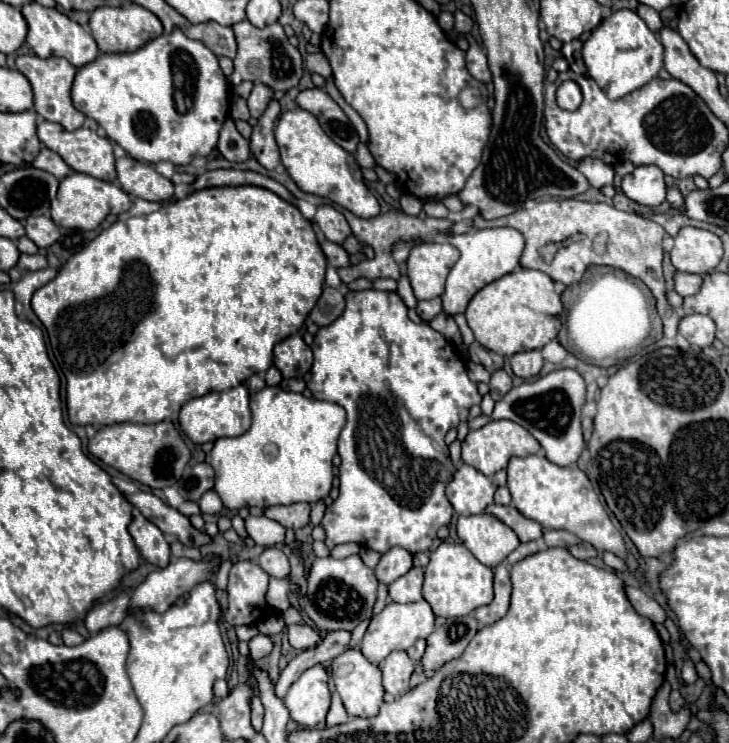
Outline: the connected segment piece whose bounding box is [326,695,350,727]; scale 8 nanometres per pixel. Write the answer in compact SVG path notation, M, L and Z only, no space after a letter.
M332 695L332 705L330 705L330 711L328 711L328 717L326 717L326 725L328 727L334 727L334 725L340 725L340 723L346 723L350 717L340 701L338 695Z

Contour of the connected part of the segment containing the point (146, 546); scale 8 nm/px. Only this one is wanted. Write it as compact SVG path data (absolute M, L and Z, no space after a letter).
M134 509L134 519L132 519L128 531L134 537L134 543L146 561L150 561L152 565L158 565L158 567L168 565L170 545L168 545L164 533L156 525L152 525L138 509Z

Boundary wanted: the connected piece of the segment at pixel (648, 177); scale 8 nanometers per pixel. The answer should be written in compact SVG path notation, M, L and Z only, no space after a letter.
M654 165L636 167L634 173L622 177L624 195L640 205L658 207L666 201L666 189L668 187L664 181L664 173Z

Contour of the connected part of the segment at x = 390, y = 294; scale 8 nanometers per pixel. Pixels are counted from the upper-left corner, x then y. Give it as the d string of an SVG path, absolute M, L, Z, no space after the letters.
M376 289L350 291L346 295L344 313L334 323L322 327L316 333L312 351L314 365L310 369L308 389L316 399L332 401L346 409L346 425L338 437L338 455L342 457L338 475L340 495L326 509L322 519L326 545L334 547L354 541L378 553L386 553L396 545L410 553L428 551L436 539L436 531L440 527L448 527L454 513L450 501L444 495L446 483L454 475L454 465L450 463L444 435L452 427L458 427L462 421L466 421L470 407L482 399L476 383L472 383L466 375L466 365L460 353L430 325L418 325L410 321L408 309L396 291Z

